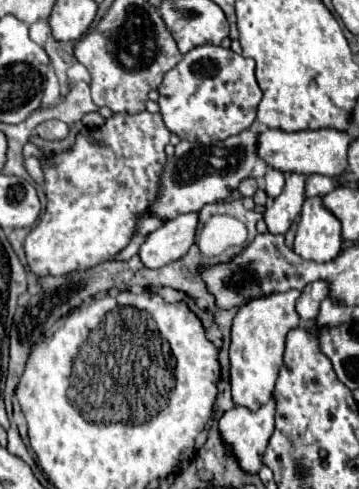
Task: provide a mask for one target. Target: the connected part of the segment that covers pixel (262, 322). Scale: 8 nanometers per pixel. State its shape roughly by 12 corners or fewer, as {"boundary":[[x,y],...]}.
{"boundary":[[299,290],[257,298],[233,318],[237,406],[269,402]]}

